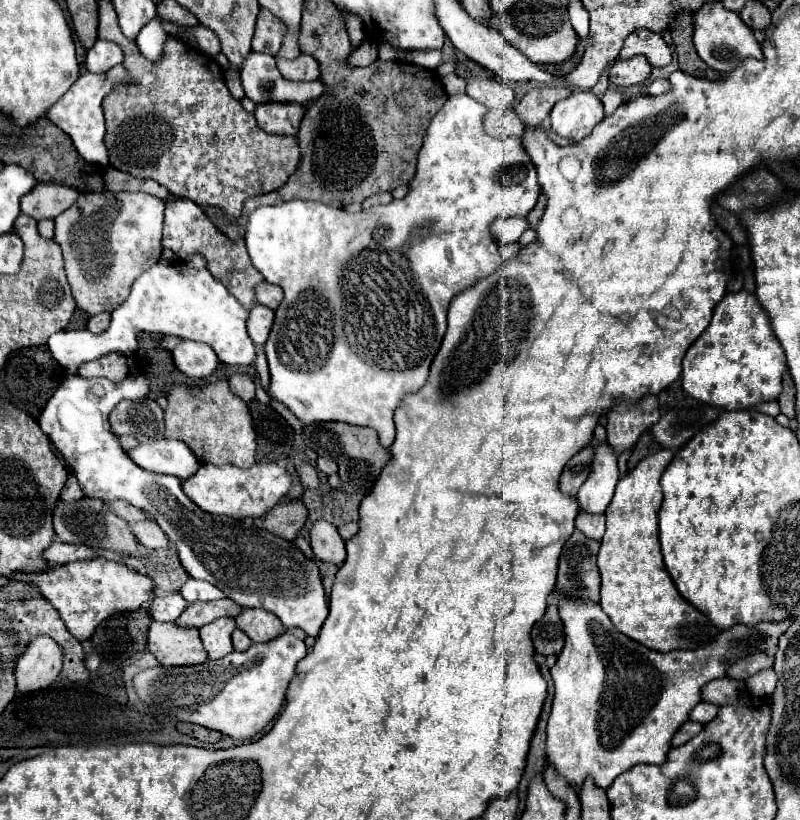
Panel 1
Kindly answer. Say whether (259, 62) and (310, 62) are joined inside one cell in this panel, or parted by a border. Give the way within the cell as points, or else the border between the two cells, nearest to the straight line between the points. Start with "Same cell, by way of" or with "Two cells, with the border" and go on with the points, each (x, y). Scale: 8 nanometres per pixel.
Two cells, with the border (276, 57), (278, 69), (284, 79), (289, 79), (290, 81), (314, 81), (319, 79)

